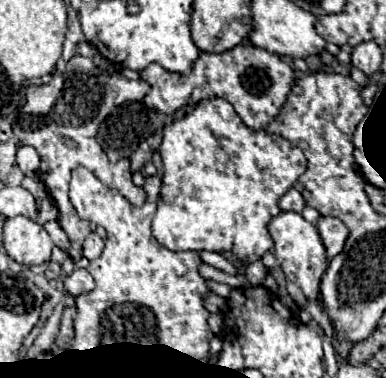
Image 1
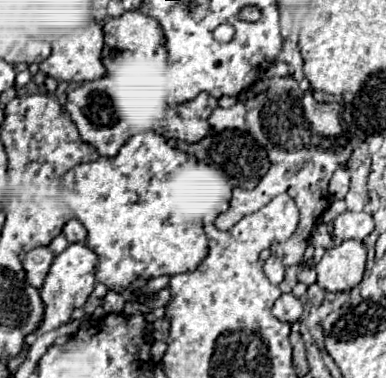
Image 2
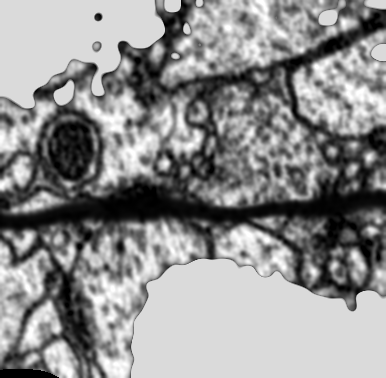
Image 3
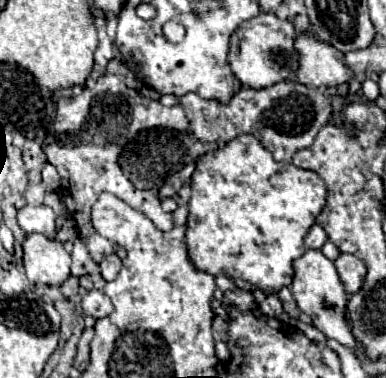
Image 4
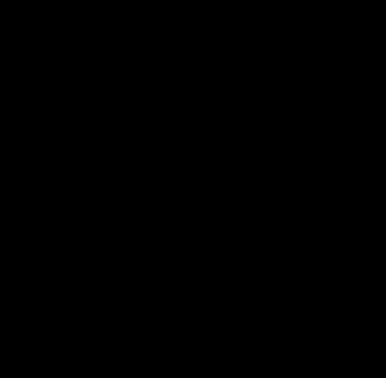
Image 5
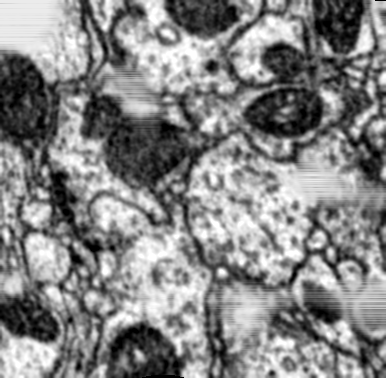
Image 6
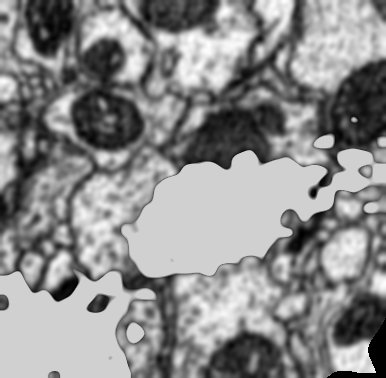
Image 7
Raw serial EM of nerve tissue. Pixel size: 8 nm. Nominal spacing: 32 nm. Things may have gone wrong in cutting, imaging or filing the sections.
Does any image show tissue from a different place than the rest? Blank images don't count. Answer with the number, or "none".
3

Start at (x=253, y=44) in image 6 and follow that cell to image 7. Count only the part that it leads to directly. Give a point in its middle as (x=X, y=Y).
(x=109, y=47)

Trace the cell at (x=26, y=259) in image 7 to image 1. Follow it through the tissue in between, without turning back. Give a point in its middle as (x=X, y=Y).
(x=334, y=231)

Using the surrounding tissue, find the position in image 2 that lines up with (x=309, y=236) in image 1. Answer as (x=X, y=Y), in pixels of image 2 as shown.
(x=62, y=267)

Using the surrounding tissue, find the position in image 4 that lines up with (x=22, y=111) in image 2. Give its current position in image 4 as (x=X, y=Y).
(x=371, y=120)

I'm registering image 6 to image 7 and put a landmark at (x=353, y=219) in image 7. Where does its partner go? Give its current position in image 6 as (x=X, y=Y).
(x=38, y=224)

